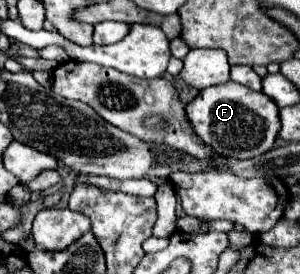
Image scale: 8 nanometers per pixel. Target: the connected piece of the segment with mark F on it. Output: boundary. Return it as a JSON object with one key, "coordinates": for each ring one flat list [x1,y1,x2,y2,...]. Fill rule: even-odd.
{"coordinates":[[236,82,202,90,192,102,186,104,186,116,200,140,216,154,242,160,256,158,258,154,264,154,268,148,272,148,280,130,278,106,266,94,254,92]]}

